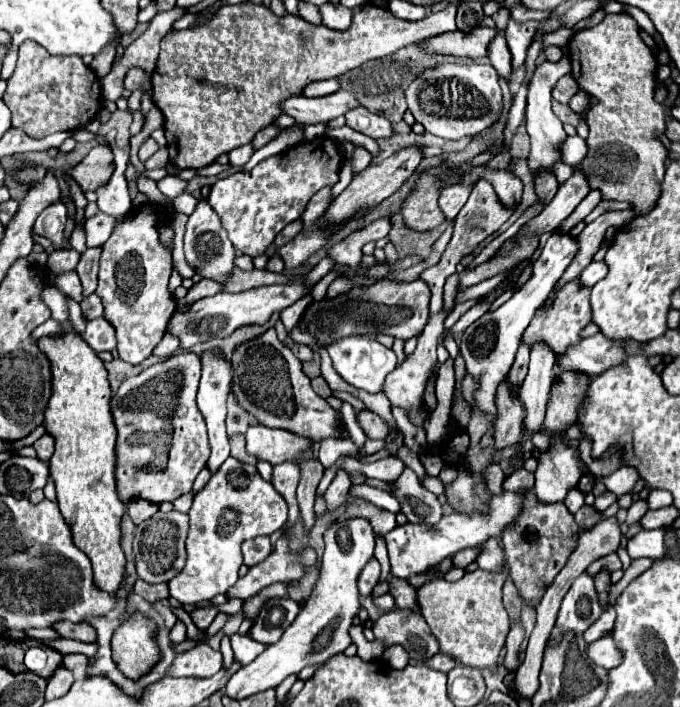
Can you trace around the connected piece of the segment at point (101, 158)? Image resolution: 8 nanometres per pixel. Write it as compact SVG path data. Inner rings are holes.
M96 145L82 161L72 169L72 177L80 183L82 191L94 191L106 183L114 171L114 153L110 145Z

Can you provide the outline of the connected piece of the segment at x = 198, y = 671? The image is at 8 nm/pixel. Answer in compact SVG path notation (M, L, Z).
M194 645L192 649L178 653L168 669L168 677L212 677L222 669L222 653L212 651L210 645Z

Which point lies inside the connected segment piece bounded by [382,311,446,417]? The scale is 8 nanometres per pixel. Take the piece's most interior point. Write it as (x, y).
(405, 387)

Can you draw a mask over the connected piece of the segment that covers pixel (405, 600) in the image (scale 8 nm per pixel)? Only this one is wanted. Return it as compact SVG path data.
M388 577L388 585L390 585L390 595L396 601L396 607L402 607L402 609L416 607L416 589L406 579Z

